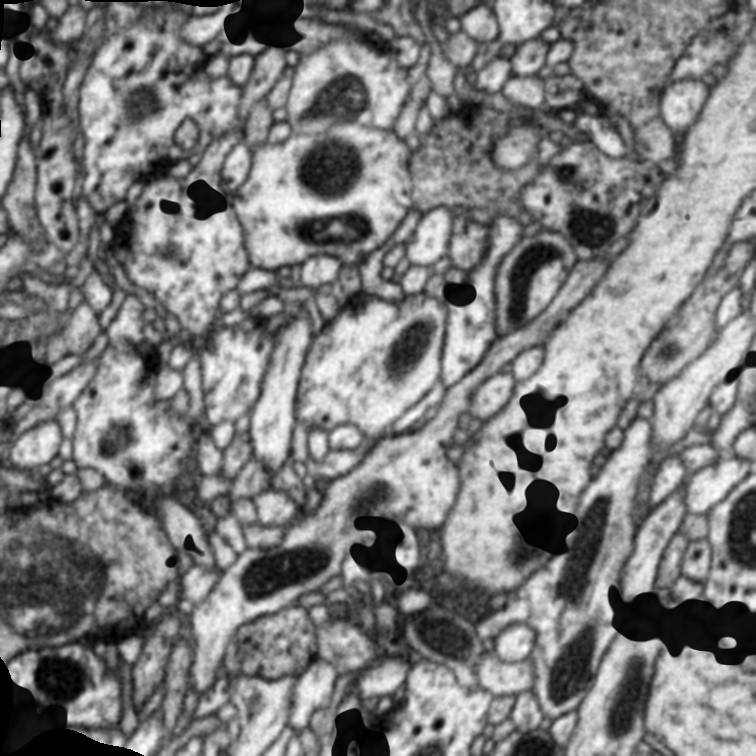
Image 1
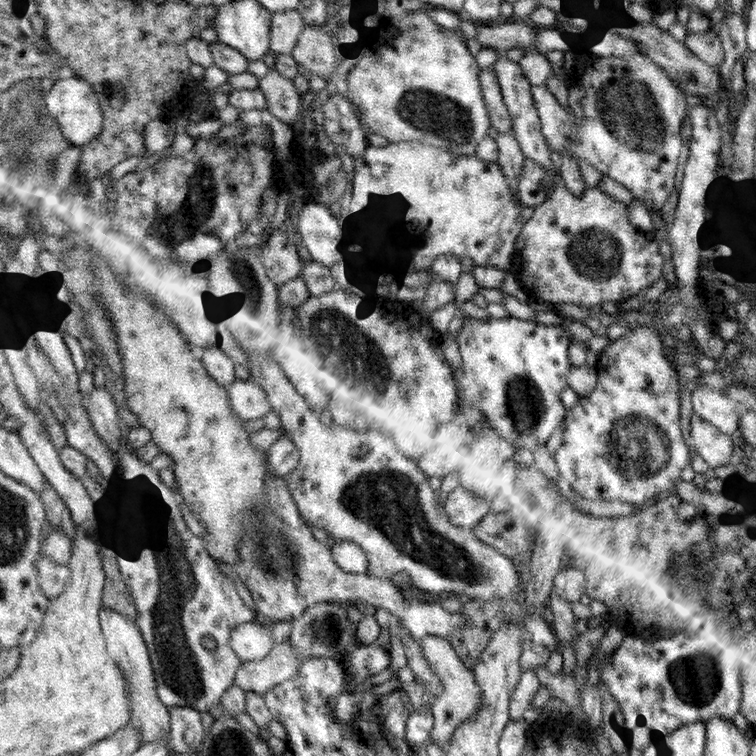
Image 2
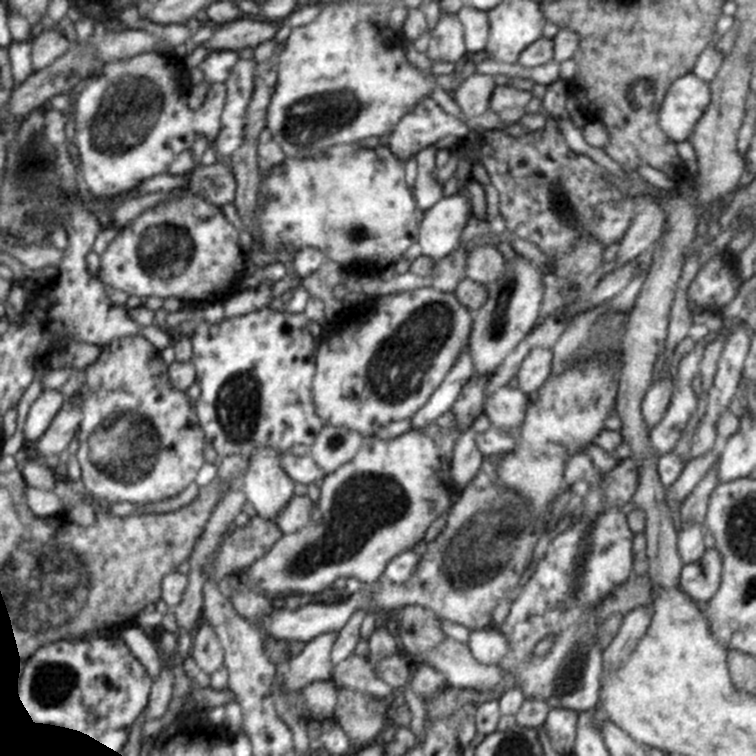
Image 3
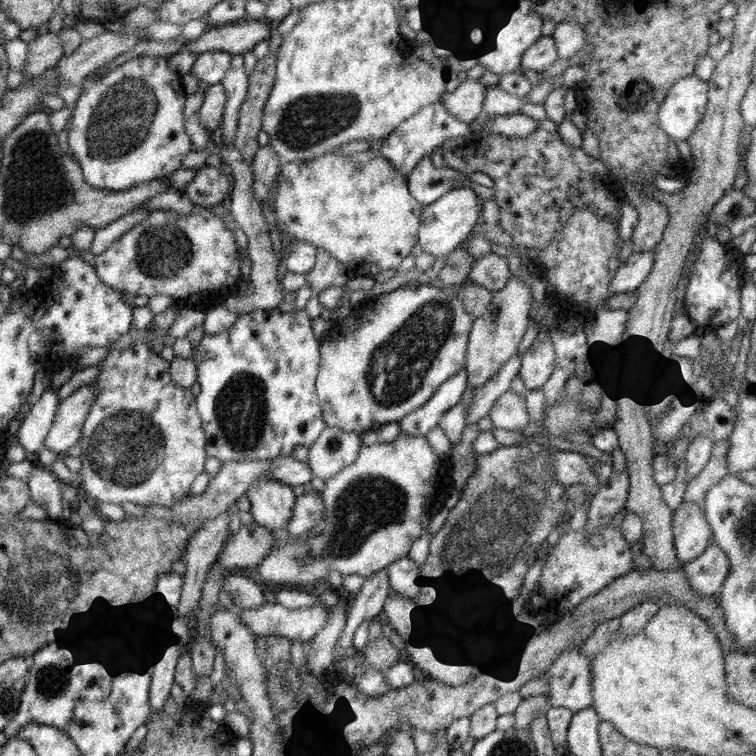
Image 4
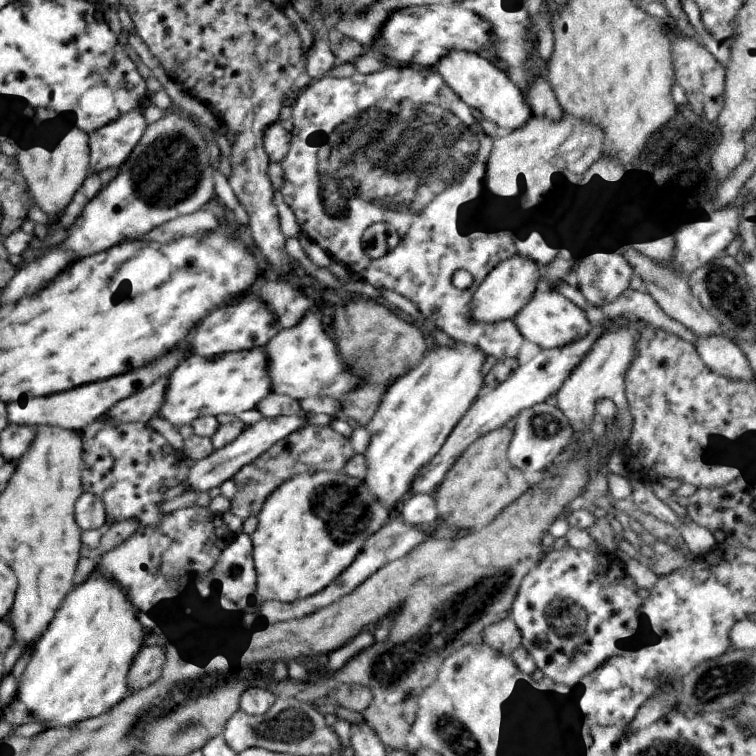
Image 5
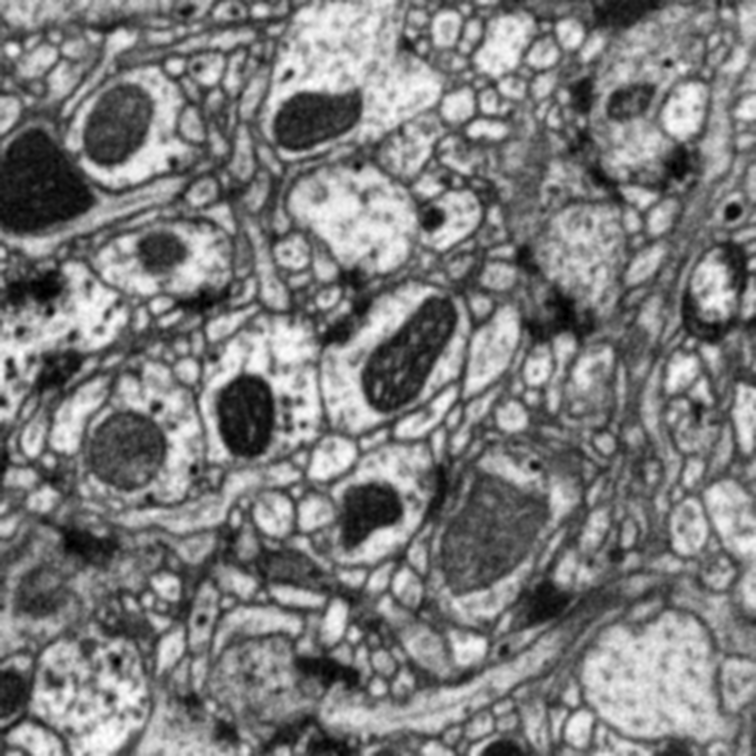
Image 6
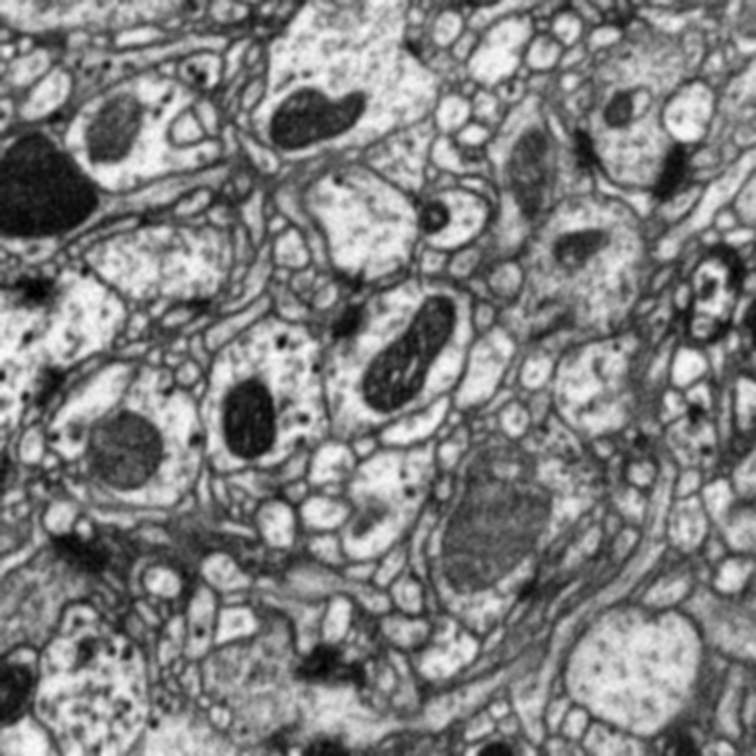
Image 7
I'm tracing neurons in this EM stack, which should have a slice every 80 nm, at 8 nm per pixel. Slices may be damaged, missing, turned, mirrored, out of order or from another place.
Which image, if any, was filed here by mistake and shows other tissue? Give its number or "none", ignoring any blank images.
5

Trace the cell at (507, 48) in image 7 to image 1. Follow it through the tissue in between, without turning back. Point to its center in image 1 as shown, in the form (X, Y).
(522, 17)

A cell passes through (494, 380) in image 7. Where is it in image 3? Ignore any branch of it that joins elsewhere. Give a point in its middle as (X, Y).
(513, 309)

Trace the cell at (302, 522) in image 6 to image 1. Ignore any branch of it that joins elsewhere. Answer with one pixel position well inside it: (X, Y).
(275, 509)

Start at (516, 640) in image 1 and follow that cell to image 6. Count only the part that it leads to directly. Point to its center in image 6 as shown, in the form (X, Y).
(468, 649)

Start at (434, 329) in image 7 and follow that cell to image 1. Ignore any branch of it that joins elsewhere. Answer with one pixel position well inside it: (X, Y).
(369, 366)

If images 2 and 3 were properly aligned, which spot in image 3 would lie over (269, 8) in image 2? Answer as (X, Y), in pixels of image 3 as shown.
(491, 5)

